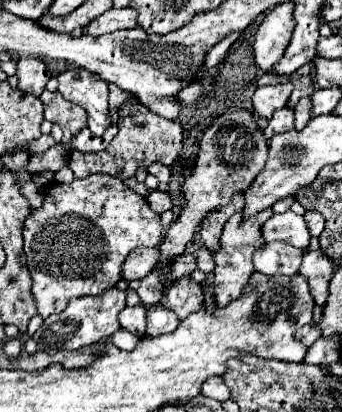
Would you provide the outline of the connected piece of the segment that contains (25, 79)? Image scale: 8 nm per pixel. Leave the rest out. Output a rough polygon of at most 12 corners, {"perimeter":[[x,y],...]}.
{"perimeter":[[37,57],[17,61],[19,89],[41,95],[51,71]]}

